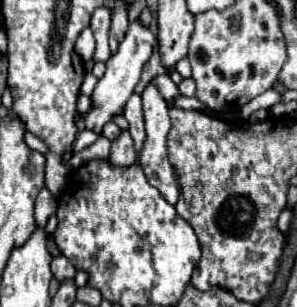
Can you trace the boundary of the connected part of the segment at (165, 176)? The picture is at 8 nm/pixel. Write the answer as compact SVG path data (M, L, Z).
M148 84L148 88L142 92L142 104L144 104L144 122L146 122L146 140L142 150L138 152L138 166L144 170L148 182L160 190L160 194L170 202L176 204L178 196L180 196L180 188L178 188L178 180L174 176L174 170L168 162L168 148L166 148L166 136L170 132L170 116L168 116L168 106L166 100L160 96L160 92Z

